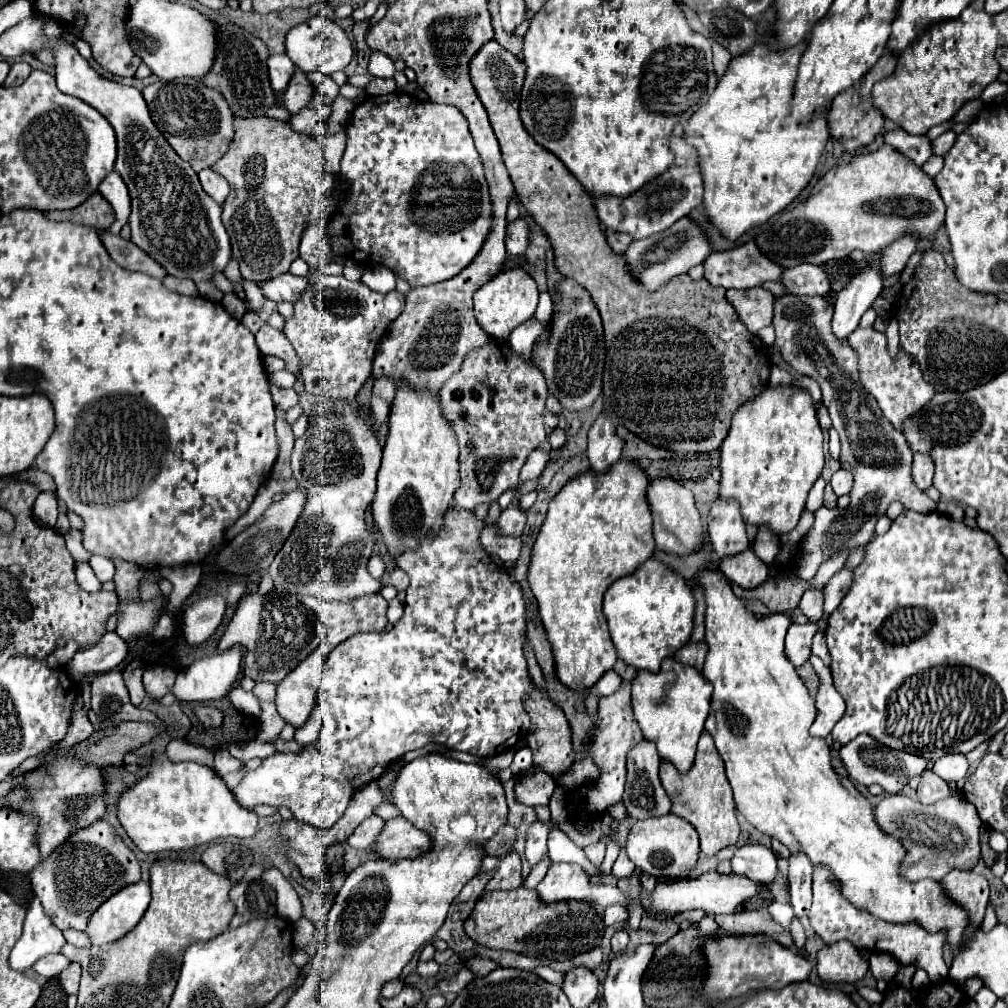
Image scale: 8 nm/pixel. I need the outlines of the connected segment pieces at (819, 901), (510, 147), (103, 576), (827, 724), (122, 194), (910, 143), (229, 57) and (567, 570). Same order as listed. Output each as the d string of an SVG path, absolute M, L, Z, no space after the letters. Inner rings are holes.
M816 864L812 875L812 908L810 908L810 924L814 932L826 942L836 944L840 940L850 940L856 948L864 948L870 952L886 952L898 958L900 964L916 962L918 968L924 968L930 976L930 982L938 982L938 978L948 976L948 966L942 958L942 948L946 944L946 932L928 932L918 922L886 922L868 910L862 910L848 902L840 890L840 882L834 882L832 872L826 866Z
M490 40L476 52L468 68L474 90L480 96L500 142L502 160L514 182L516 196L536 224L546 232L560 274L586 288L600 310L608 352L602 388L606 408L614 412L630 432L654 446L670 448L674 452L710 452L720 448L728 434L734 412L744 402L760 396L768 384L770 362L766 350L762 350L766 346L738 320L734 306L726 300L726 288L722 286L712 286L706 280L692 280L688 274L682 274L672 278L666 286L662 286L662 290L646 294L646 290L642 290L642 286L638 286L638 282L626 274L622 254L614 254L606 244L606 236L600 230L596 208L588 192L568 172L568 168L554 158L554 154L542 150L530 138L530 134L526 134L518 114L520 90L526 72L524 62L516 60L496 40Z
M92 556L88 560L88 564L92 566L92 570L100 582L108 582L114 578L114 562L112 560L102 558L102 556Z
M812 654L810 656L810 662L820 678L820 688L818 688L818 694L816 694L816 720L810 728L810 734L812 736L818 736L818 738L826 738L832 728L836 726L836 722L844 716L844 700L842 696L836 692L834 684L832 684L832 676L830 676L830 668L822 662L820 656Z
M110 172L98 192L112 204L114 212L116 212L116 224L108 228L110 234L120 234L120 228L128 222L128 216L130 216L130 194L128 194L128 188L124 184L124 180L120 178L118 172Z
M892 130L884 136L886 144L894 146L898 152L906 154L908 158L912 158L918 166L922 166L934 152L932 152L932 140L926 136L912 136L906 134L904 130Z
M232 22L216 24L216 58L202 82L206 82L206 86L218 88L236 116L264 116L266 108L276 104L276 94L272 92L268 82L268 56L270 54L266 44L260 38L254 38L244 28Z
M620 460L610 468L610 472L596 474L592 470L570 480L550 502L546 520L532 548L532 560L528 568L528 584L538 600L540 620L544 624L548 642L554 656L556 680L574 692L590 690L604 672L616 664L616 648L608 634L608 624L602 614L602 598L608 586L632 574L640 564L644 564L654 554L652 538L652 516L646 502L646 474L628 460Z

